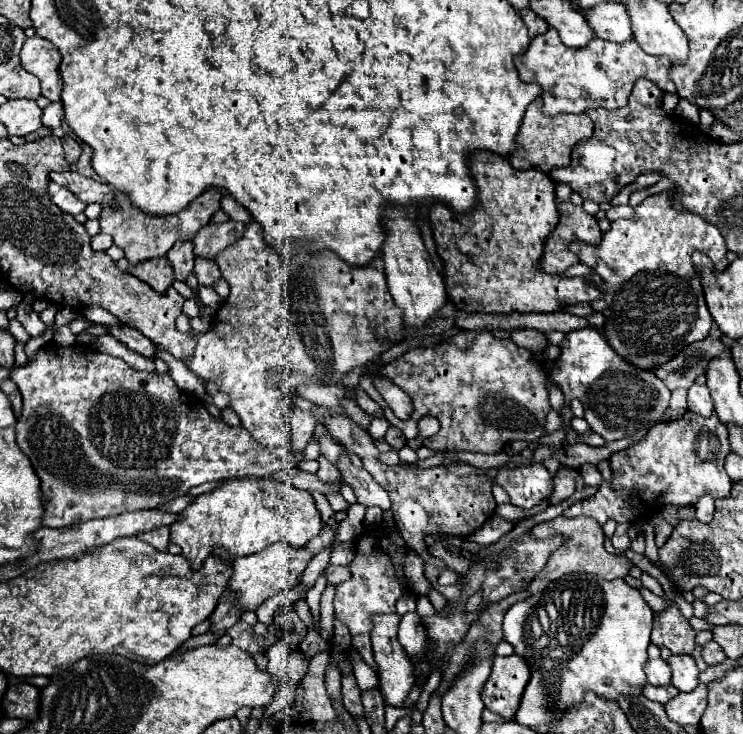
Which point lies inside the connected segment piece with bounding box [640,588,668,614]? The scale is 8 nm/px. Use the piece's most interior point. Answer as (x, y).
(658, 604)

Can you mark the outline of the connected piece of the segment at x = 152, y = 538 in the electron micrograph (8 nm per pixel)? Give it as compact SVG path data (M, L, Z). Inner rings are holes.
M160 526L160 528L152 530L152 532L142 532L142 534L140 534L140 540L142 540L142 542L148 542L148 544L154 546L156 550L164 552L166 546L168 546L168 540L170 540L170 530Z

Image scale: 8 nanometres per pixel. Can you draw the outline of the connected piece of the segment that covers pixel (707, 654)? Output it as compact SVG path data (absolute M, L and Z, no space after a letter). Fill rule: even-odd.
M712 640L712 642L702 646L702 658L706 664L720 664L726 656L724 656L722 648L718 648L718 644Z

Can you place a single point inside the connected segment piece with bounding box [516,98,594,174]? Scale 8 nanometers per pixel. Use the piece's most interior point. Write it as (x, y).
(547, 140)

